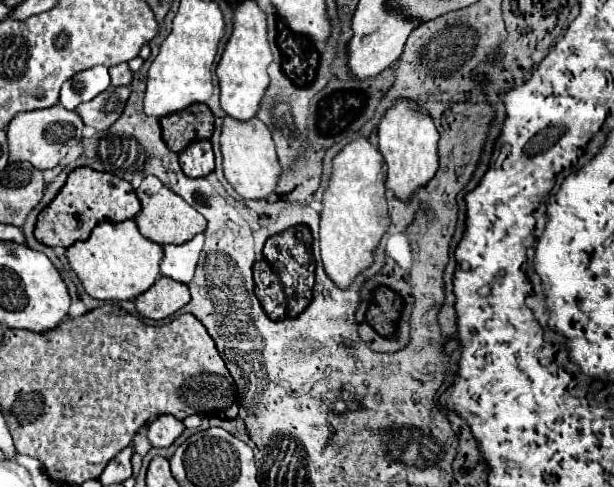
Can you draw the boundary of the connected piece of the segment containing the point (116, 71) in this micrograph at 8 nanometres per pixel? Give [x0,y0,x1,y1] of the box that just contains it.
[109,64,133,86]

